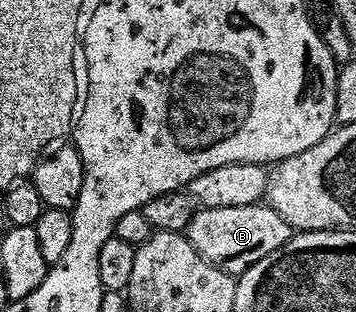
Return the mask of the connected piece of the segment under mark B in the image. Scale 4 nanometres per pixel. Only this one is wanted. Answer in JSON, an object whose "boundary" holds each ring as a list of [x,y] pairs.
{"boundary":[[[267,205],[200,209],[187,225],[185,236],[206,262],[220,266],[229,275],[242,276],[250,266],[277,252],[293,237],[292,223],[288,219],[286,222],[273,207]]]}

